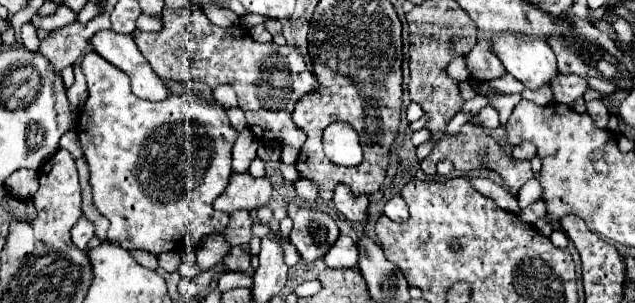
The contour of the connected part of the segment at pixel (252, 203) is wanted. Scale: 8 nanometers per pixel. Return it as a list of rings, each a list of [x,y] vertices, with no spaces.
[[[233,172],[229,188],[213,202],[215,210],[233,214],[237,210],[257,210],[271,198],[271,182],[267,178],[253,178],[249,172]]]

